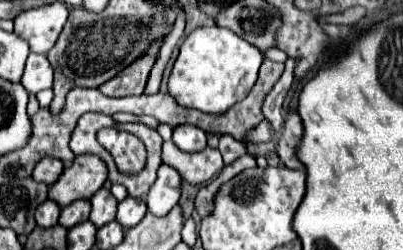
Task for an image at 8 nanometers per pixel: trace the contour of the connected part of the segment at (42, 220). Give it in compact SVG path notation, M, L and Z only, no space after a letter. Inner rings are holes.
M47 199L45 203L41 203L35 211L35 221L39 227L53 227L57 225L61 215L61 207L57 203L53 203L51 199Z

